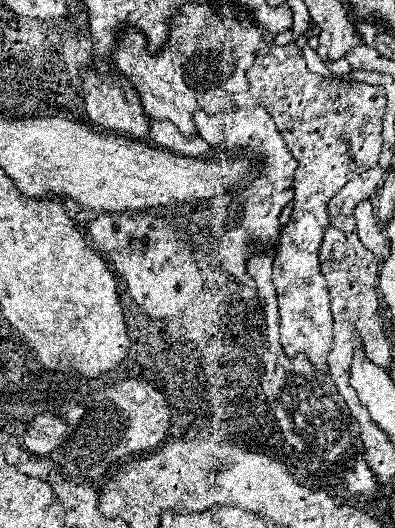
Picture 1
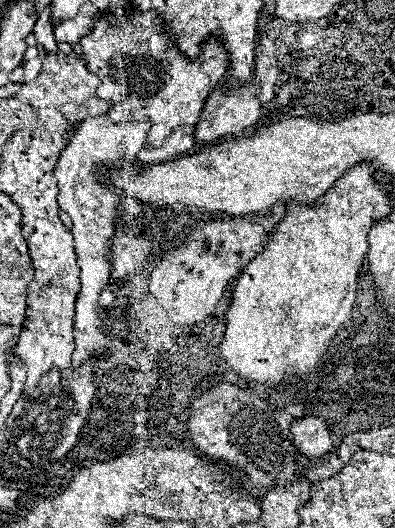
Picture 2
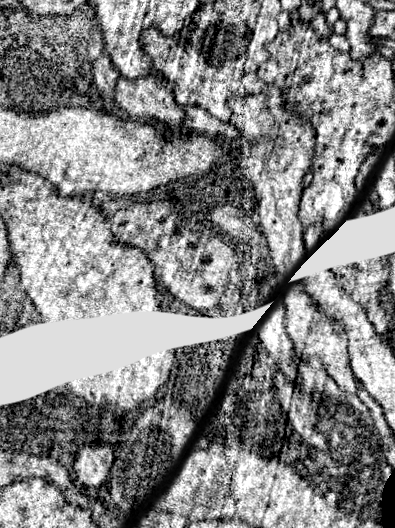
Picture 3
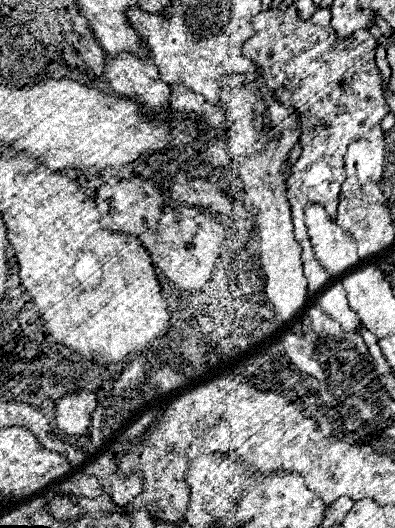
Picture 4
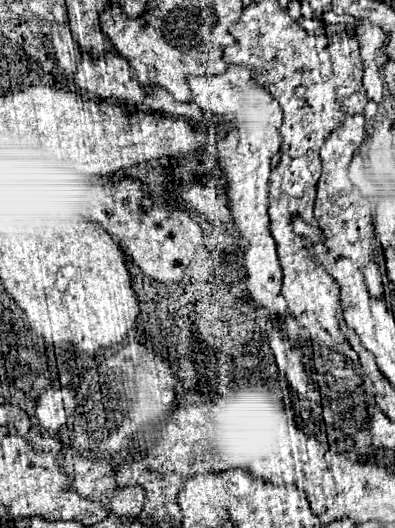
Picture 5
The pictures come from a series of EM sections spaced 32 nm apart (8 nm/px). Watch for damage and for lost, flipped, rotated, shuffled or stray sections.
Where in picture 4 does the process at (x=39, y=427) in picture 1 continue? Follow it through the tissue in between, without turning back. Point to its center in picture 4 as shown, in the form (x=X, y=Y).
(x=74, y=412)

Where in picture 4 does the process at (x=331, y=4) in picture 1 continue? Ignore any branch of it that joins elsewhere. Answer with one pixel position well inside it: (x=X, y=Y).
(x=347, y=16)

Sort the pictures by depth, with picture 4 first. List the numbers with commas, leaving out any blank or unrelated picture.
4, 3, 5, 2, 1

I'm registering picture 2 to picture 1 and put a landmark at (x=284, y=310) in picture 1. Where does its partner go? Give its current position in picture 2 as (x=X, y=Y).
(x=68, y=317)

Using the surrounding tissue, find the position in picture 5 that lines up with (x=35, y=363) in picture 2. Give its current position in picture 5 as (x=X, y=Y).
(x=322, y=302)

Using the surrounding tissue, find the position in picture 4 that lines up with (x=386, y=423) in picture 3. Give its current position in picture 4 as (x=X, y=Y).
(x=382, y=352)

